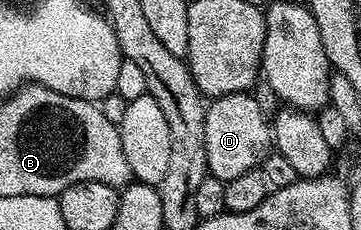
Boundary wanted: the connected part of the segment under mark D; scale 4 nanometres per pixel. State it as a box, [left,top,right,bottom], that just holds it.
[206,92,273,182]

